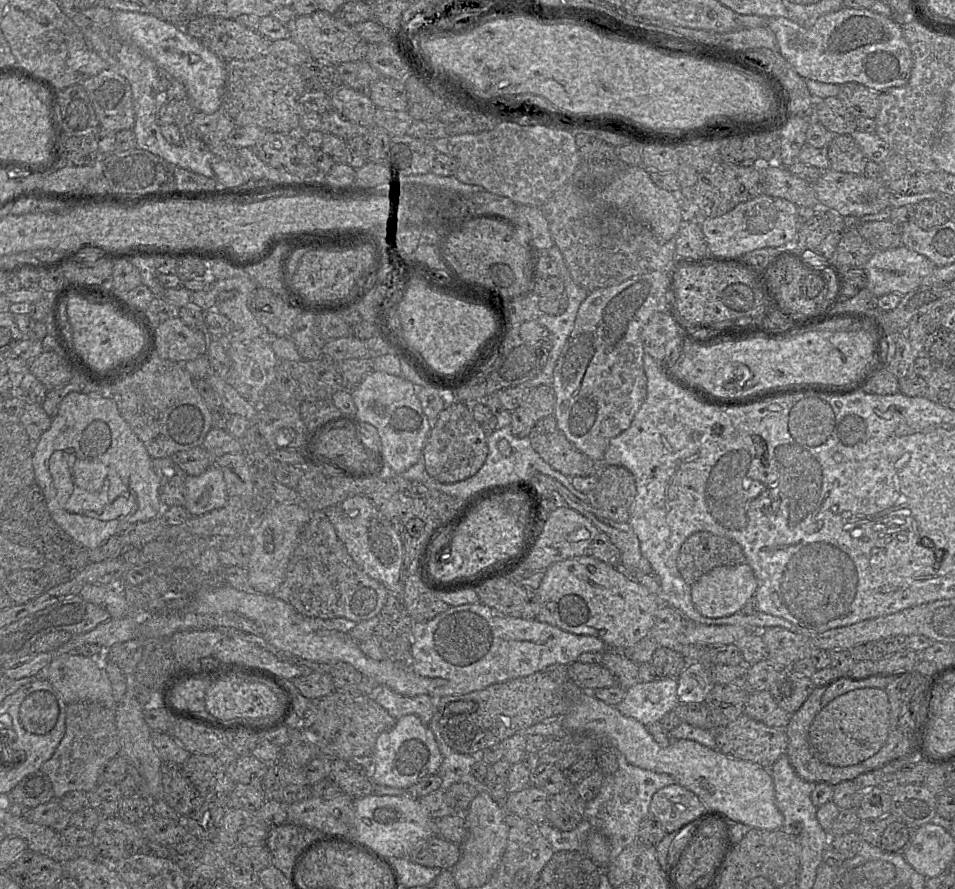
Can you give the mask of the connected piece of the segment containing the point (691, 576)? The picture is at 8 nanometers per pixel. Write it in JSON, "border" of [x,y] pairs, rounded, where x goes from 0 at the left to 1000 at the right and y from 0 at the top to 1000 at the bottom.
{"border":[[[733,597],[720,604],[713,614],[709,639],[715,652],[725,659],[748,639],[774,636],[780,630],[771,609]]]}

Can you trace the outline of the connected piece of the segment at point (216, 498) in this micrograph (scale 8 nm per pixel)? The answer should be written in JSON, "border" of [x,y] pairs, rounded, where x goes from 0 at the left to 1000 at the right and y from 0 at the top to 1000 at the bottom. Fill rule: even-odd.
{"border":[[[227,523],[194,539],[194,568],[201,582],[232,571],[239,562],[234,532]]]}

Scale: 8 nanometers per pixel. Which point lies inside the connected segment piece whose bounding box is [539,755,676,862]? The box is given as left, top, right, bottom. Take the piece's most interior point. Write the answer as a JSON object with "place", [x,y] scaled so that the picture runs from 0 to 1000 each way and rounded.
{"place":[652,902]}

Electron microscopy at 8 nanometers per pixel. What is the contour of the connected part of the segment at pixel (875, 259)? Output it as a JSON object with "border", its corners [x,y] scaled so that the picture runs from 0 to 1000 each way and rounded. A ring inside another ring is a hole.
{"border":[[[946,276],[925,282],[915,282],[912,290],[904,300],[908,310],[908,322],[906,324],[908,324],[917,334],[921,334],[930,330],[939,330],[946,333],[966,319],[966,314],[971,312],[979,300],[981,299],[979,299],[971,289]]]}

